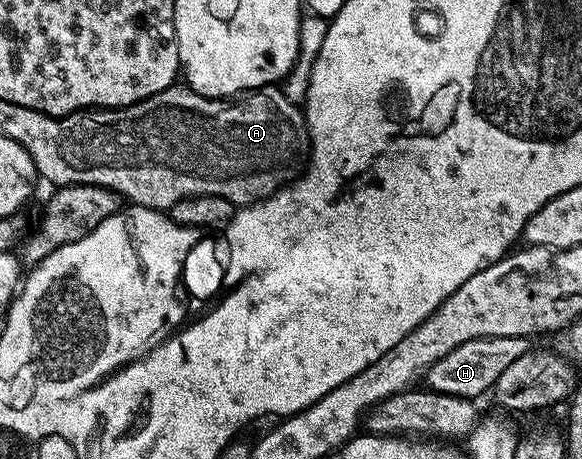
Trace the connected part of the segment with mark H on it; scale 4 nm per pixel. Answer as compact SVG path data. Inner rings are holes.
M497 336L496 338L482 338L481 340L469 340L466 344L459 344L449 352L449 356L441 356L437 364L433 364L425 375L425 382L430 389L438 394L448 394L458 398L470 398L479 400L483 393L494 387L497 376L513 364L522 354L529 349L528 339L517 336Z

